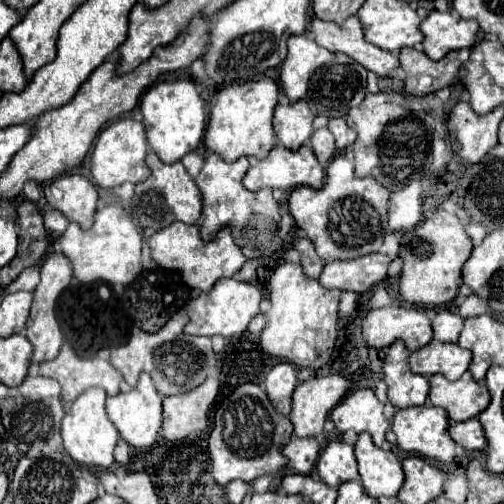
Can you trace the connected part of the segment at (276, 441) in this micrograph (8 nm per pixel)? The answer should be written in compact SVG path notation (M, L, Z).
M252 382L240 384L216 410L214 430L208 438L208 452L212 460L212 474L220 486L226 486L230 480L240 478L252 482L260 474L276 474L288 464L288 458L282 454L284 444L290 442L294 426L288 416L280 414L266 392Z

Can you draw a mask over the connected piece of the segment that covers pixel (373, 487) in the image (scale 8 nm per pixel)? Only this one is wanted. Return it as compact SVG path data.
M362 432L354 444L358 472L366 492L372 498L396 496L404 482L404 470L394 452L376 448L370 434Z

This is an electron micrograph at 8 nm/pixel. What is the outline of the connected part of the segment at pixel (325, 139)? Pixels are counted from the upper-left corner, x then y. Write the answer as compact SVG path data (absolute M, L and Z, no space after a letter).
M328 128L316 130L310 138L310 144L312 144L312 150L314 150L314 154L322 166L330 164L332 158L336 156L336 142L334 142L334 136L330 134Z

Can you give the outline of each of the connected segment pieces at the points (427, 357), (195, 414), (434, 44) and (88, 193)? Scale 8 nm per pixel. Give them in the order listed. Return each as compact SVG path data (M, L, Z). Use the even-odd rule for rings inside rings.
M432 340L428 346L410 354L410 368L416 374L444 374L448 380L458 380L468 370L470 360L470 350L460 348L458 344L442 344L440 340Z
M208 376L204 384L190 392L164 398L162 436L170 442L180 442L208 426L208 410L218 394L218 378Z
M432 10L420 24L420 30L424 34L424 52L432 60L440 60L450 50L472 48L478 28L480 26L476 20L458 20L458 14L454 12Z
M66 174L56 178L44 188L44 196L50 206L60 210L70 222L76 222L88 230L94 222L98 192L92 182L80 174ZM56 188L62 192L62 198L56 200Z

